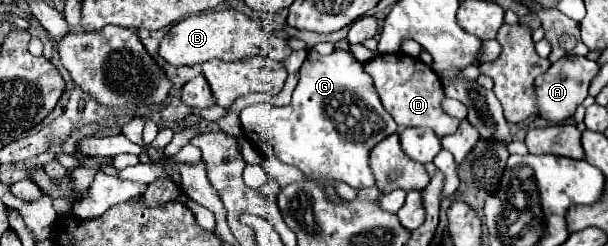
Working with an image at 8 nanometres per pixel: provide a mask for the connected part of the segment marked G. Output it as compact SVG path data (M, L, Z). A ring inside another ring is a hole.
M340 48L328 56L308 50L290 104L284 108L254 104L242 110L240 120L252 144L260 146L262 142L270 142L274 158L300 168L324 188L324 194L332 202L342 200L334 188L336 182L346 182L354 188L370 188L376 184L368 160L370 150L398 130L394 118L382 108L376 88L364 72L364 64Z

